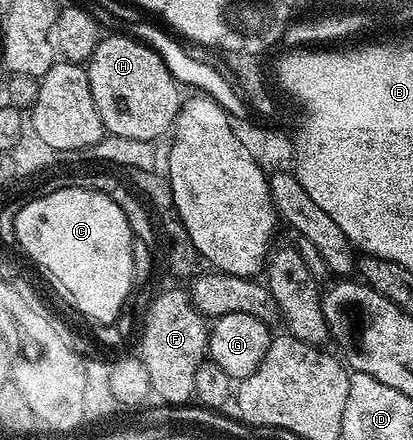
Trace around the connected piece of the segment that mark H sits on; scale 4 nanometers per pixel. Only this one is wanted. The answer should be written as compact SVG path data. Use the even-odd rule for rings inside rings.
M131 33L112 34L109 38L108 35L101 37L98 48L94 48L87 60L86 69L90 80L90 96L94 96L98 116L109 135L130 137L131 140L154 141L163 139L175 127L176 117L180 115L182 105L182 87L170 74L158 52L133 38Z

